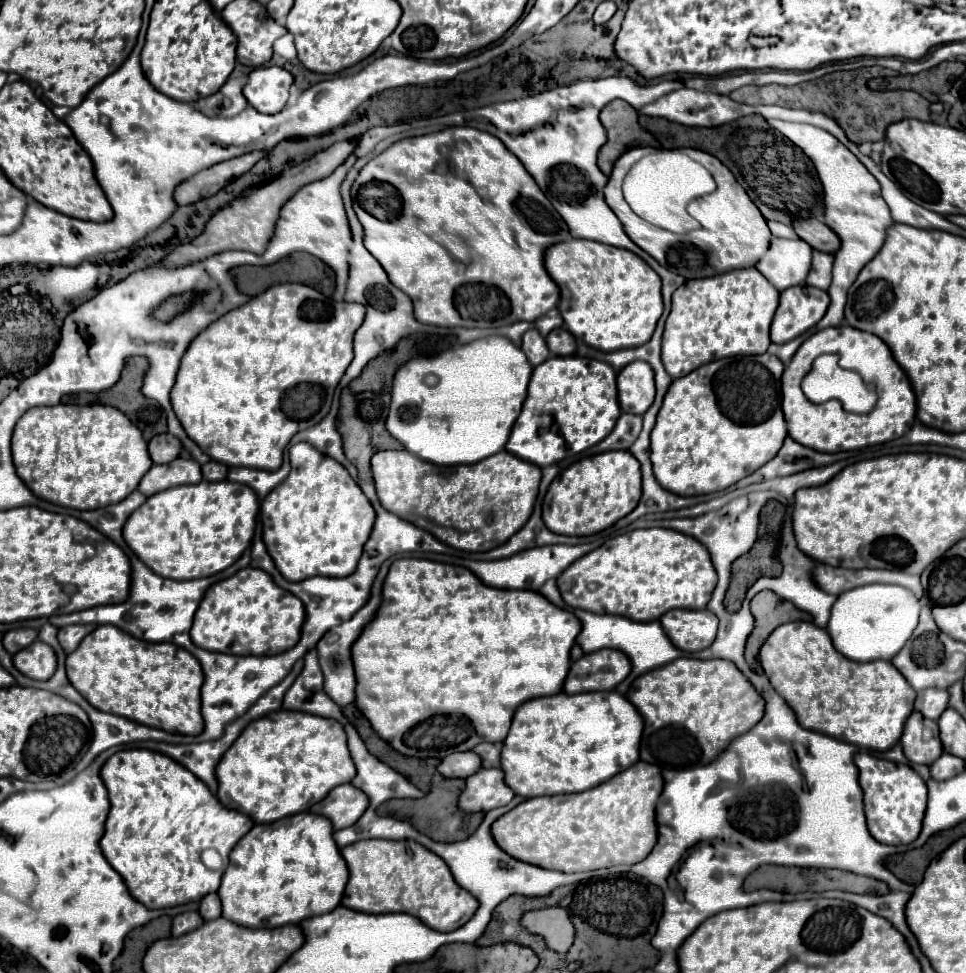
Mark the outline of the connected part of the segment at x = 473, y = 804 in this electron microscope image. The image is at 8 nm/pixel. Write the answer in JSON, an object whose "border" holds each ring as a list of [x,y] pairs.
{"border":[[[480,769],[466,779],[466,789],[460,795],[460,809],[468,813],[490,811],[508,805],[516,793],[504,783],[502,769]]]}

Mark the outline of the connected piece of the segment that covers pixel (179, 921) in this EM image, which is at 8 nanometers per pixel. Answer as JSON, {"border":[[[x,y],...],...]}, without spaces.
{"border":[[[186,911],[174,917],[172,921],[172,937],[180,937],[184,933],[190,933],[194,929],[198,929],[204,923],[204,919],[200,917],[198,911]]]}

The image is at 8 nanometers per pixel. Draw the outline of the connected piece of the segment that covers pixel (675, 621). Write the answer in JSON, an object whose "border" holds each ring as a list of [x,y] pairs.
{"border":[[[672,609],[660,623],[670,641],[688,653],[706,649],[718,631],[718,617],[708,609]]]}

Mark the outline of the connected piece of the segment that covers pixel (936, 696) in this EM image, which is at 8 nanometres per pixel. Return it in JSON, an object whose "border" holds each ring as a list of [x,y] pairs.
{"border":[[[924,689],[916,697],[916,711],[928,719],[938,719],[948,707],[948,691],[942,689]]]}

